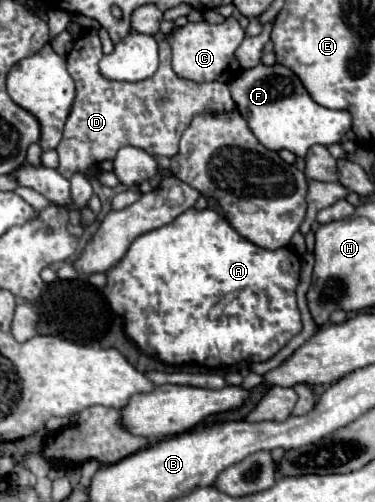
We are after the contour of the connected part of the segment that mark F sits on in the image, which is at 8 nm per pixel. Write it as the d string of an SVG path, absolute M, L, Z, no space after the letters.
M258 64L240 72L240 76L230 82L230 94L238 106L240 116L248 122L248 128L258 138L258 142L274 152L290 150L298 158L306 158L310 146L314 144L340 144L352 126L350 112L328 110L316 104L302 86L300 78L282 64Z

